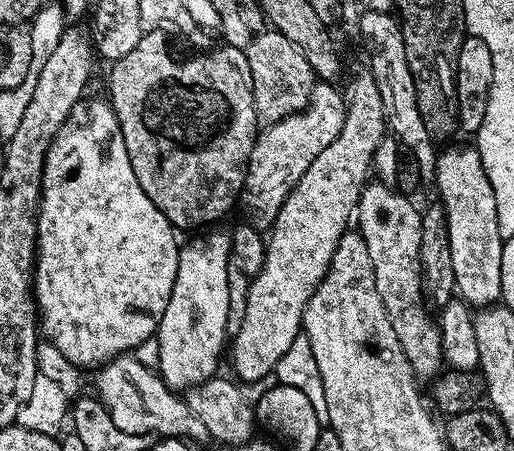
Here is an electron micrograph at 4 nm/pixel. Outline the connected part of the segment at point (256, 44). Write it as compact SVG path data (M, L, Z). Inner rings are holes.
M265 29L253 34L246 54L248 57L247 78L250 80L256 122L260 125L277 123L290 117L295 111L302 111L310 101L312 86L317 83L316 74L312 72L310 61L282 33Z

